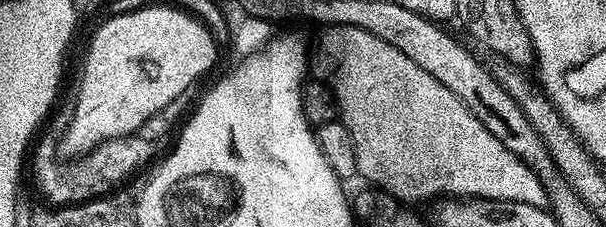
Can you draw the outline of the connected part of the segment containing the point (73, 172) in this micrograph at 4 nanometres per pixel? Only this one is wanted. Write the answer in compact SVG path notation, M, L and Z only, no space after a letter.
M138 134L117 137L98 145L90 153L85 153L80 158L67 161L54 160L56 157L56 141L48 137L39 141L35 151L33 148L32 179L38 194L51 206L69 206L77 203L91 201L107 194L111 194L126 182L129 182L146 163L155 156L159 156L161 142L143 139Z

